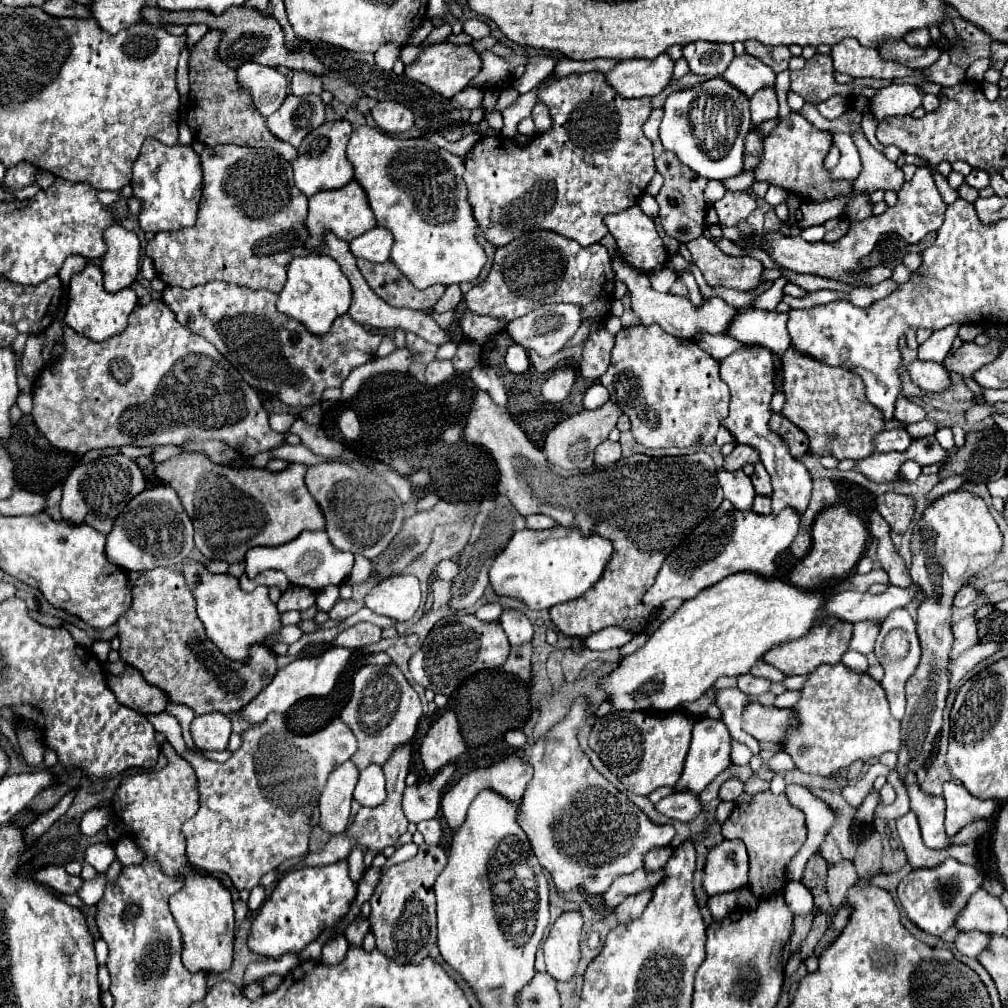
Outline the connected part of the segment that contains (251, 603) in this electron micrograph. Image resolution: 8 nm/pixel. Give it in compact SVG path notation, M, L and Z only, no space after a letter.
M189 563L183 569L187 583L191 585L197 597L197 615L205 625L207 637L219 647L223 655L235 661L247 661L249 647L265 645L267 639L279 633L281 617L275 603L269 599L267 587L257 587L253 593L247 593L239 587L239 581L231 575L211 575L205 565Z

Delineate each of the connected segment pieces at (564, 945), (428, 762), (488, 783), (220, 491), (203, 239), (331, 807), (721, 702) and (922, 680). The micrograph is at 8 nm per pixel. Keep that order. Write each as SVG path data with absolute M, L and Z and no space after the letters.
M577 911L561 913L551 925L551 931L543 943L547 973L557 981L571 981L581 961L581 927L583 917Z
M447 711L441 715L421 741L421 759L427 773L437 773L451 761L457 761L465 753L465 741L459 731L455 713Z
M507 757L507 759L503 759L503 761L499 761L499 763L491 765L491 767L487 767L487 769L471 771L471 773L467 773L467 775L463 775L463 777L459 779L459 783L453 785L453 787L445 793L445 797L443 797L443 801L441 801L443 817L445 817L447 825L455 831L455 829L459 829L459 827L463 825L463 821L465 821L465 817L467 817L467 809L469 809L471 801L475 799L475 795L477 795L479 791L491 789L491 791L499 793L501 797L505 797L507 801L519 803L529 781L531 781L531 767L529 767L523 759L519 759L519 757Z
M179 453L155 467L155 479L163 485L169 485L177 491L183 509L187 511L189 519L195 527L195 547L207 559L223 559L227 563L237 563L245 557L245 553L253 547L275 547L289 543L291 539L299 537L305 529L307 531L325 531L323 513L315 499L305 487L305 471L307 465L291 463L285 471L273 473L267 469L255 467L233 467L233 465L217 465L211 463L201 453Z
M215 145L201 151L203 195L199 201L197 223L181 231L161 231L145 247L145 255L153 259L157 277L165 285L191 289L207 281L227 281L251 289L271 289L279 293L285 285L287 267L295 257L311 253L305 247L307 231L303 217L307 217L307 197L293 183L291 163L273 149L253 149L239 145Z
M345 761L331 771L319 801L319 811L321 811L319 825L325 831L333 835L345 831L353 801L353 789L357 781L359 781L359 769L353 761Z
M737 687L735 689L717 689L717 693L715 693L715 705L723 713L723 723L727 725L733 739L748 745L752 750L753 755L749 765L752 771L756 772L763 764L759 754L759 742L741 729L741 713L743 713L743 705L747 705L747 701L749 701L749 697L745 693L741 693Z
M951 491L939 499L935 499L921 515L921 519L913 527L913 539L911 539L911 551L913 551L913 565L911 565L911 577L913 583L923 585L925 599L917 609L917 635L921 643L921 661L915 669L915 673L907 679L905 683L905 693L907 693L907 711L901 721L901 751L897 759L897 773L899 779L905 783L907 773L917 773L919 767L925 765L925 761L933 753L933 743L941 731L943 723L943 707L947 699L947 677L943 677L943 665L949 661L949 651L953 645L953 633L951 633L951 615L953 607L953 597L961 588L961 585L971 577L987 569L997 553L1001 549L1001 531L995 523L995 519L989 513L987 503L977 497L975 493L969 491Z

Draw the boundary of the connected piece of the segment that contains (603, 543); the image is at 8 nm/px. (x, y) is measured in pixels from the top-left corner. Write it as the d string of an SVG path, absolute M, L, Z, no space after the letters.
M561 525L547 531L523 529L517 531L507 547L495 557L489 569L491 587L497 595L519 599L533 611L551 609L559 603L573 601L591 589L603 575L611 551L611 541L599 535L585 537L579 531L565 529Z

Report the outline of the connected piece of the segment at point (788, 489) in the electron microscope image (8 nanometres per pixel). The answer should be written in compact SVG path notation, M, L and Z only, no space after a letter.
M743 347L731 353L729 357L725 357L721 361L721 379L729 385L731 401L729 401L729 415L721 423L733 433L737 443L751 445L753 449L759 451L761 463L765 465L773 481L773 497L771 497L773 513L779 513L791 507L801 515L809 505L811 477L805 465L787 453L787 445L783 445L783 441L775 437L775 433L767 431L767 421L771 419L769 403L775 387L773 377L775 377L773 351L767 347Z

